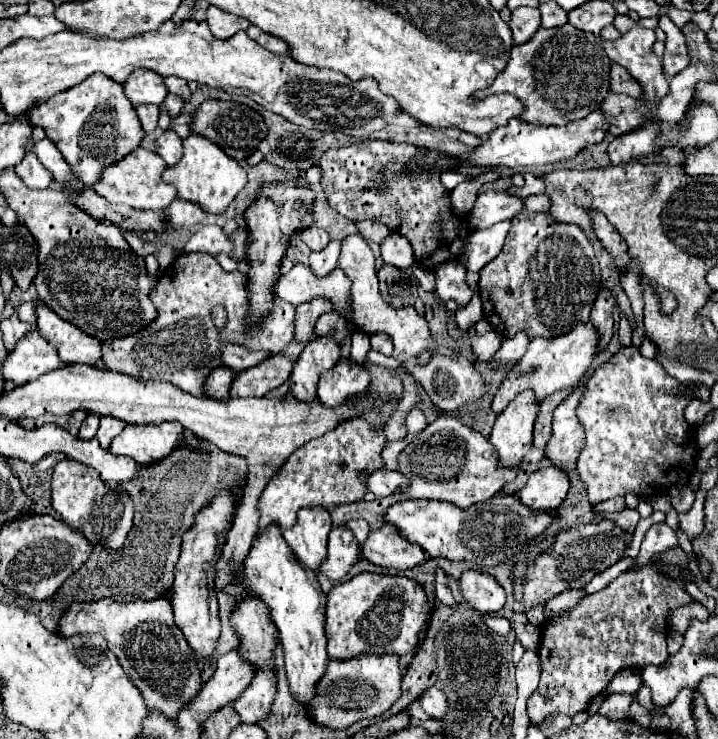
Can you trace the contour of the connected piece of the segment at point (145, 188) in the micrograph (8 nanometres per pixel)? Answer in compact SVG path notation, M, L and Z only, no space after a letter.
M136 148L128 156L120 158L118 162L104 166L100 178L90 188L98 196L114 204L126 204L136 210L162 210L166 204L170 204L170 200L176 198L176 188L164 184L160 178L164 168L166 166L164 160L160 160L160 156L156 156L146 148Z

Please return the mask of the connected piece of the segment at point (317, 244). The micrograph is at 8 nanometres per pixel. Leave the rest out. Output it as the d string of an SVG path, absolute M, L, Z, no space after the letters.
M306 228L304 234L300 234L300 238L315 252L323 250L328 244L328 232L322 228Z

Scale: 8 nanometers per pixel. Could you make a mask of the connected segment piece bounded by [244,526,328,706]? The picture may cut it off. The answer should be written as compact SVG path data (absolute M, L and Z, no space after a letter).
M272 526L264 532L264 536L260 536L260 540L252 542L248 560L244 562L244 586L254 596L260 596L260 600L268 606L270 618L280 632L290 690L296 700L306 706L314 696L314 686L328 664L324 636L326 598L320 590L316 574L296 560L294 552L282 538L282 532Z

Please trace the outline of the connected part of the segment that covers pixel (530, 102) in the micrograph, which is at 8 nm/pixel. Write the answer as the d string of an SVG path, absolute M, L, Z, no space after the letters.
M564 24L558 28L540 28L532 40L522 46L514 46L510 62L496 76L494 84L476 92L474 98L482 100L484 96L508 92L524 104L520 120L536 126L562 126L598 110L608 90L610 60L600 44L600 38Z

